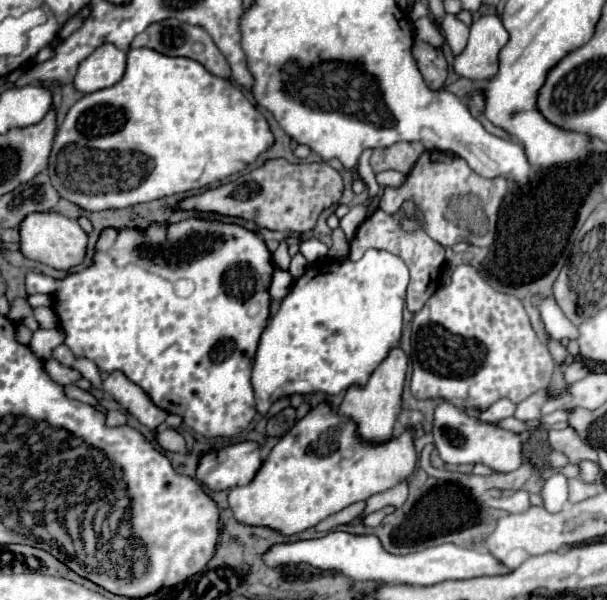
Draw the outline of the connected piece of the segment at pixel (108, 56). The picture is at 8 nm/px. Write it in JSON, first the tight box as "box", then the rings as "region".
{"box":[74,43,126,93],"region":[[[112,43],[100,45],[92,55],[88,55],[74,77],[74,87],[82,93],[94,93],[116,85],[126,71],[126,51]]]}

